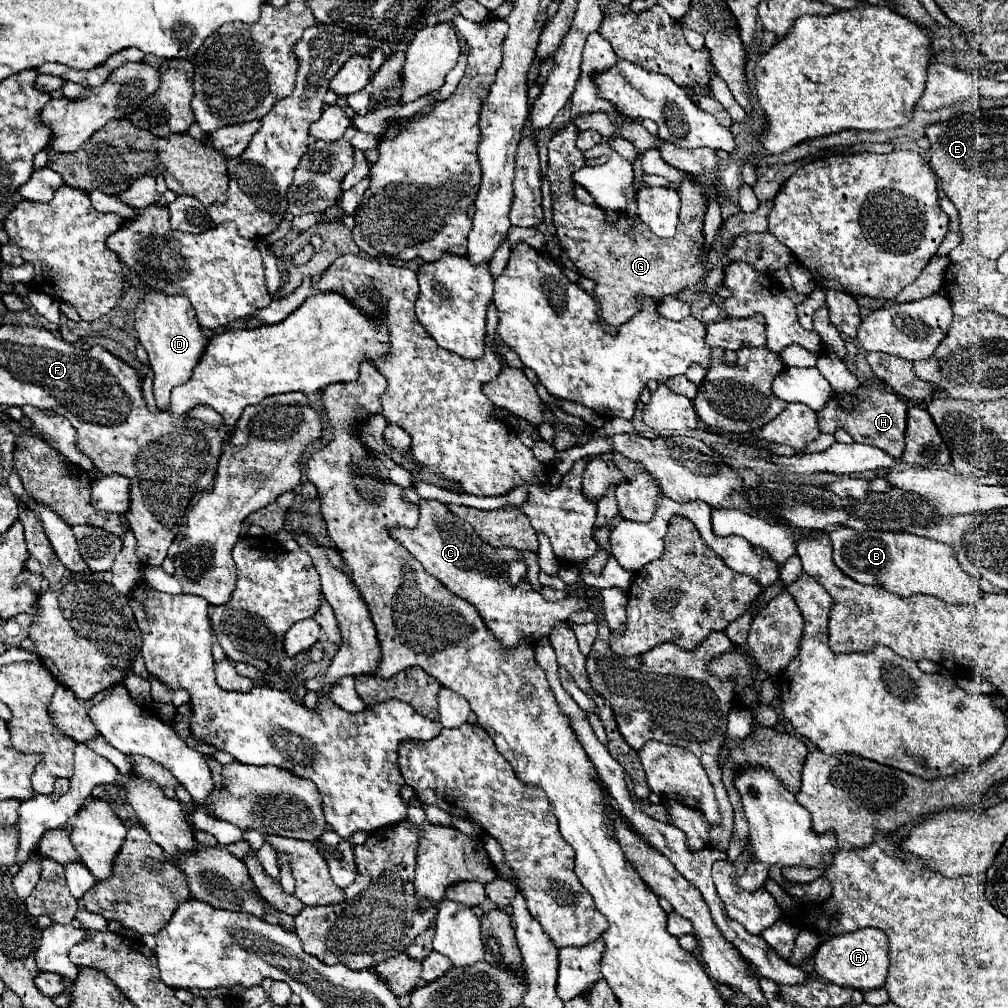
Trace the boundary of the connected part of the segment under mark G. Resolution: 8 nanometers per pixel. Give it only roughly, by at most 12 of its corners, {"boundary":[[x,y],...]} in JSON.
{"boundary":[[576,126],[547,144],[558,240],[618,328],[634,296],[702,278],[704,190],[680,186],[678,232],[570,196]]}

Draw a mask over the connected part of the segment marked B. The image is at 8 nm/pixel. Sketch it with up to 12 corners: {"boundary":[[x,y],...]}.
{"boundary":[[836,526],[834,564],[860,584],[952,604],[982,598],[948,544]]}

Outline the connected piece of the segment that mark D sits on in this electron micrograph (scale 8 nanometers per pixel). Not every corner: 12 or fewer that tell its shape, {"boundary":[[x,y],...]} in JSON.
{"boundary":[[144,290],[136,330],[154,398],[186,382],[208,346],[184,296]]}

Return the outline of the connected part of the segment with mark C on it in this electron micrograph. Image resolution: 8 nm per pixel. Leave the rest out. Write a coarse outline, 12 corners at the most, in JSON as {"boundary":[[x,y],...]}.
{"boundary":[[438,500],[390,534],[504,646],[590,606],[508,584],[506,562]]}

